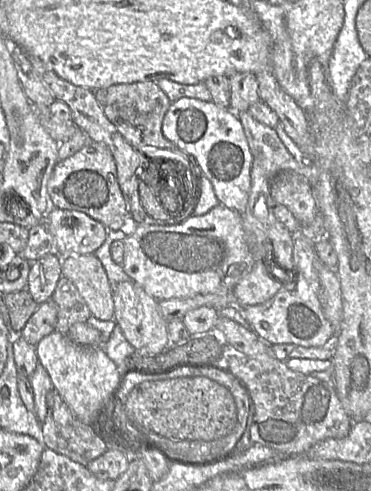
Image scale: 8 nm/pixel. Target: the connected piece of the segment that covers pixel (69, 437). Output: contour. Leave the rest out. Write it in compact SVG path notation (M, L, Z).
M52 389L47 394L47 406L47 416L42 423L45 448L64 455L84 466L87 466L108 450L110 443L106 442L94 427L81 422L55 389Z

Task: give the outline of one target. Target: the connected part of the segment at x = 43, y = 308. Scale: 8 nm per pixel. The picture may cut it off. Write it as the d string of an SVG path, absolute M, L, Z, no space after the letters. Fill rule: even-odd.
M52 300L40 304L19 335L29 344L37 345L42 338L55 331L57 306Z

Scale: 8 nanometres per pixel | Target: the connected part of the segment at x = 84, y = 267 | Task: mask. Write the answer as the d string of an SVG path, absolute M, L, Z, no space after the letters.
M94 254L62 257L62 277L69 279L87 304L91 316L109 321L114 317L113 285Z

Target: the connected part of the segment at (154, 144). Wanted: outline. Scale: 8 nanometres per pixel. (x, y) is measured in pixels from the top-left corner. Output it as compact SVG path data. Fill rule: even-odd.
M155 82L117 84L94 92L96 100L102 107L106 117L134 149L148 155L159 149L167 149L179 155L182 161L185 161L185 158L188 160L191 158L166 139L162 133L162 121L172 102Z

